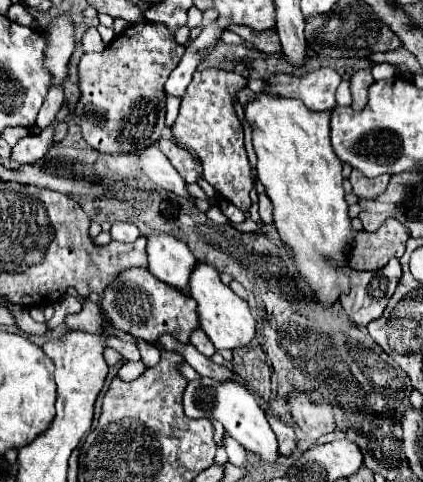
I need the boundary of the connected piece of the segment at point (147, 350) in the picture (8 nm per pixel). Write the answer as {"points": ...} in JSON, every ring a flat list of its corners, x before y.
{"points":[[133,337,135,339,135,345,139,347,139,351,141,351,141,361,145,363,145,367,153,367,157,361,159,361,159,355,157,355,157,359,153,357,153,345,149,345,147,341,143,341,143,339,139,339,139,337]]}

